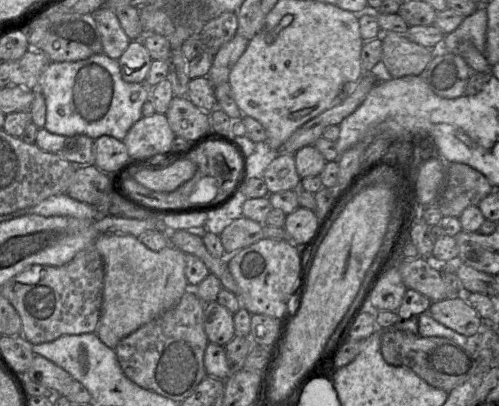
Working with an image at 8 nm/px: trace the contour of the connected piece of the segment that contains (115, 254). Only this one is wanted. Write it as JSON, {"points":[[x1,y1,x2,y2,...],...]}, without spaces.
{"points":[[100,233,95,239,94,246,104,262,103,298,100,318,95,333,111,349,115,349,124,337,174,307,184,293,190,289,185,276,185,253,172,244,159,251,152,251,133,235]]}

